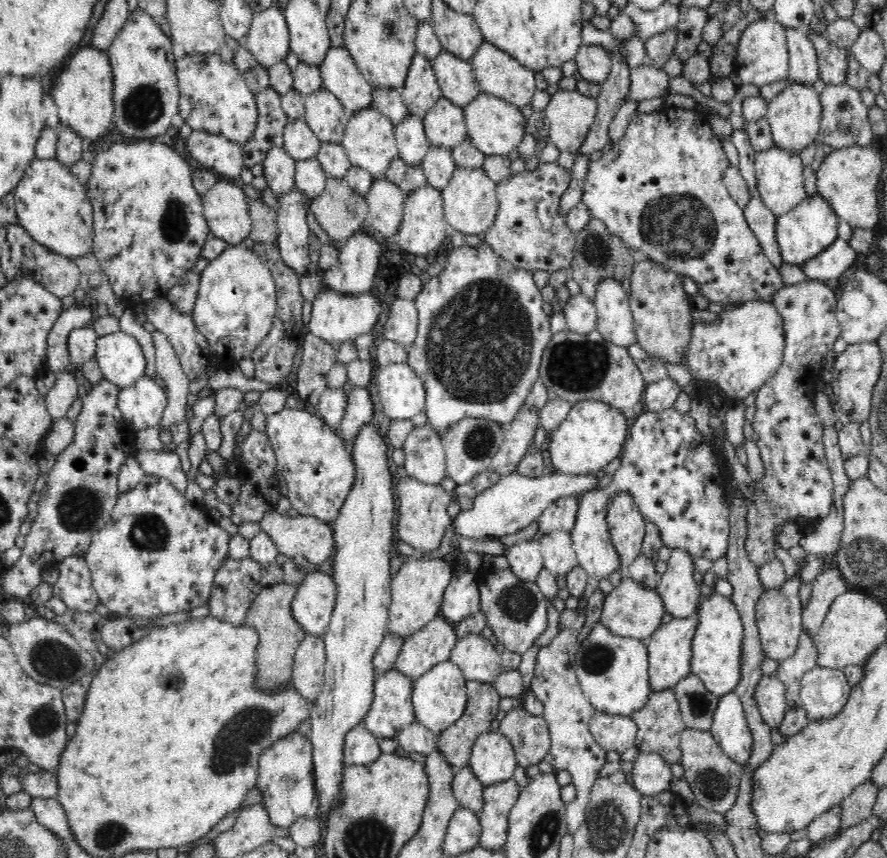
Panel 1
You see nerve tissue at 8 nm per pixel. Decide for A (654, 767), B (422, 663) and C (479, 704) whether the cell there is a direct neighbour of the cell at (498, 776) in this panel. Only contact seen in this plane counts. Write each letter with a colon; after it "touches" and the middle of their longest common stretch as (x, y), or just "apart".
A: apart
B: apart
C: touches (473, 745)

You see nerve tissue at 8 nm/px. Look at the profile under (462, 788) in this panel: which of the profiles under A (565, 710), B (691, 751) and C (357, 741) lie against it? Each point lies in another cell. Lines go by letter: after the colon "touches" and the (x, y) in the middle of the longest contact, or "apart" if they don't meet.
A: apart
B: apart
C: apart

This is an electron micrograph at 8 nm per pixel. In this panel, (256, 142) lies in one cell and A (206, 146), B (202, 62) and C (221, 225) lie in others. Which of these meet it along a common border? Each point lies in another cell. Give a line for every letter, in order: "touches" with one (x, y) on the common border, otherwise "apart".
A: touches (242, 157)
B: touches (255, 121)
C: apart

